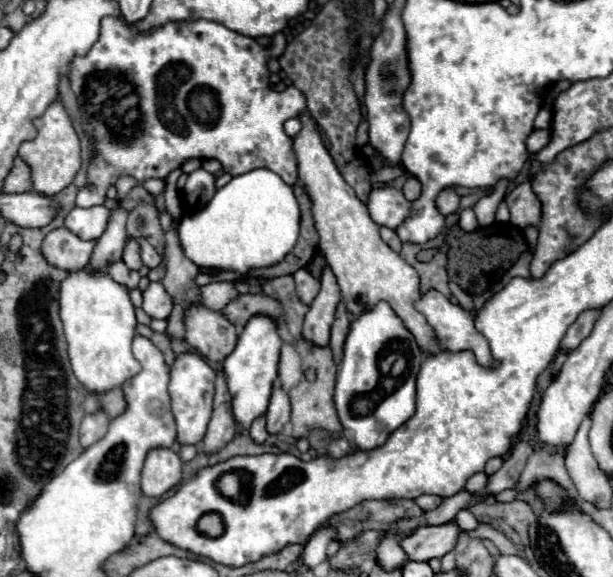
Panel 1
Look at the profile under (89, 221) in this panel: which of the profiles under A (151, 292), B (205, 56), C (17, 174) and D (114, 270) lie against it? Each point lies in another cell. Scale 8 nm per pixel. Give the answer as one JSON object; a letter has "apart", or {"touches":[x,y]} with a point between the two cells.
{"A":"apart","B":{"touches":[89,207]},"C":"apart","D":"apart"}

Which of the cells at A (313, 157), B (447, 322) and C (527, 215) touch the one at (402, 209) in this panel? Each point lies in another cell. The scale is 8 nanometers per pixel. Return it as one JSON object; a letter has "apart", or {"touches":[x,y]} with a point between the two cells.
{"A":{"touches":[369,215]},"B":"apart","C":"apart"}

